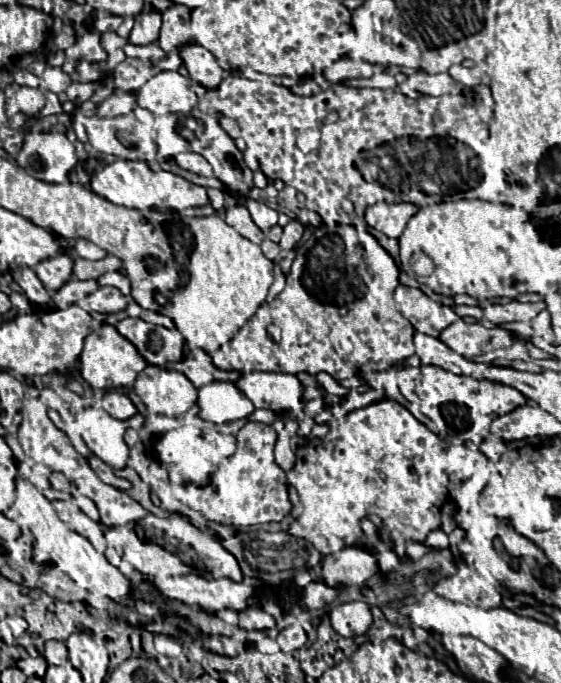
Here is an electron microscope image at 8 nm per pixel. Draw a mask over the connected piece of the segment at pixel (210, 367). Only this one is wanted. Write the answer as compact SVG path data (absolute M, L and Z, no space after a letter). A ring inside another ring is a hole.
M190 348L188 356L180 362L176 362L172 366L174 370L186 374L186 378L194 384L194 386L206 386L210 382L214 382L214 372L216 372L216 366L212 364L210 356L200 350L200 348Z

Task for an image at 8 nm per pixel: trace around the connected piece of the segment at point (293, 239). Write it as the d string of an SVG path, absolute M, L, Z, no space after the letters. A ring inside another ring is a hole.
M290 220L288 226L284 228L284 234L282 234L282 240L280 240L280 248L286 250L286 252L292 250L296 246L296 242L302 238L302 234L304 234L304 226L294 222L294 220Z

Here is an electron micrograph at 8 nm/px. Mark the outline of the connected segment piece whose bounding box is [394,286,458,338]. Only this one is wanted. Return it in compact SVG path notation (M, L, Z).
M398 286L394 292L394 300L402 312L402 316L422 334L438 338L440 332L458 320L456 312L450 306L442 306L430 300L418 288Z

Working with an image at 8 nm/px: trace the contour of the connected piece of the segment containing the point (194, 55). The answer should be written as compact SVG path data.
M198 44L184 46L180 50L180 58L188 70L188 76L198 86L216 88L218 82L222 82L222 78L226 76L226 70L220 68L218 60Z

